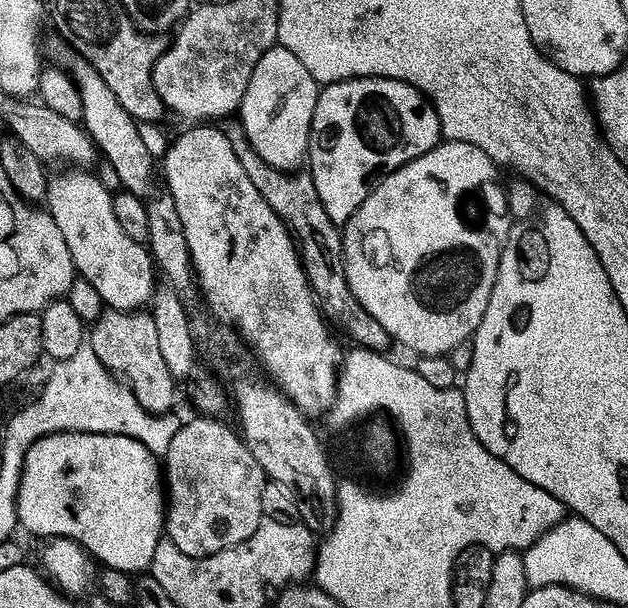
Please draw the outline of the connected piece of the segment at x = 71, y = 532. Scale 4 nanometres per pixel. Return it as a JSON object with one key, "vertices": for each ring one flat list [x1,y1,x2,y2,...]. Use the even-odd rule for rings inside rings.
{"vertices":[[58,431,52,435,43,435,25,453,21,485,17,493,17,513,19,527,27,530,31,535,45,535,44,537,62,537,74,539,87,552,92,560,98,561,103,567,112,567,118,571,128,573,143,573,148,570,153,561,153,549,157,549,157,541,165,535,165,479,161,474,160,460,148,447,141,445,133,437,124,435,102,435,96,431]]}

